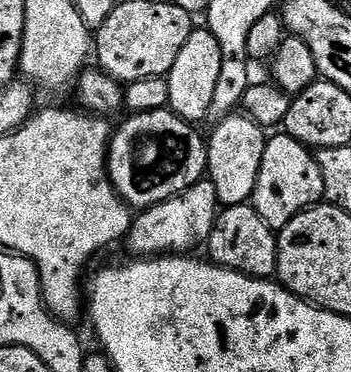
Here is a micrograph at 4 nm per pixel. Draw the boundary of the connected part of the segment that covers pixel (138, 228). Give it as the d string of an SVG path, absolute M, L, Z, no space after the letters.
M209 181L193 183L189 189L145 208L142 215L130 225L128 244L138 257L162 257L167 253L190 253L193 247L205 244L214 228L214 220L220 214L218 194Z

